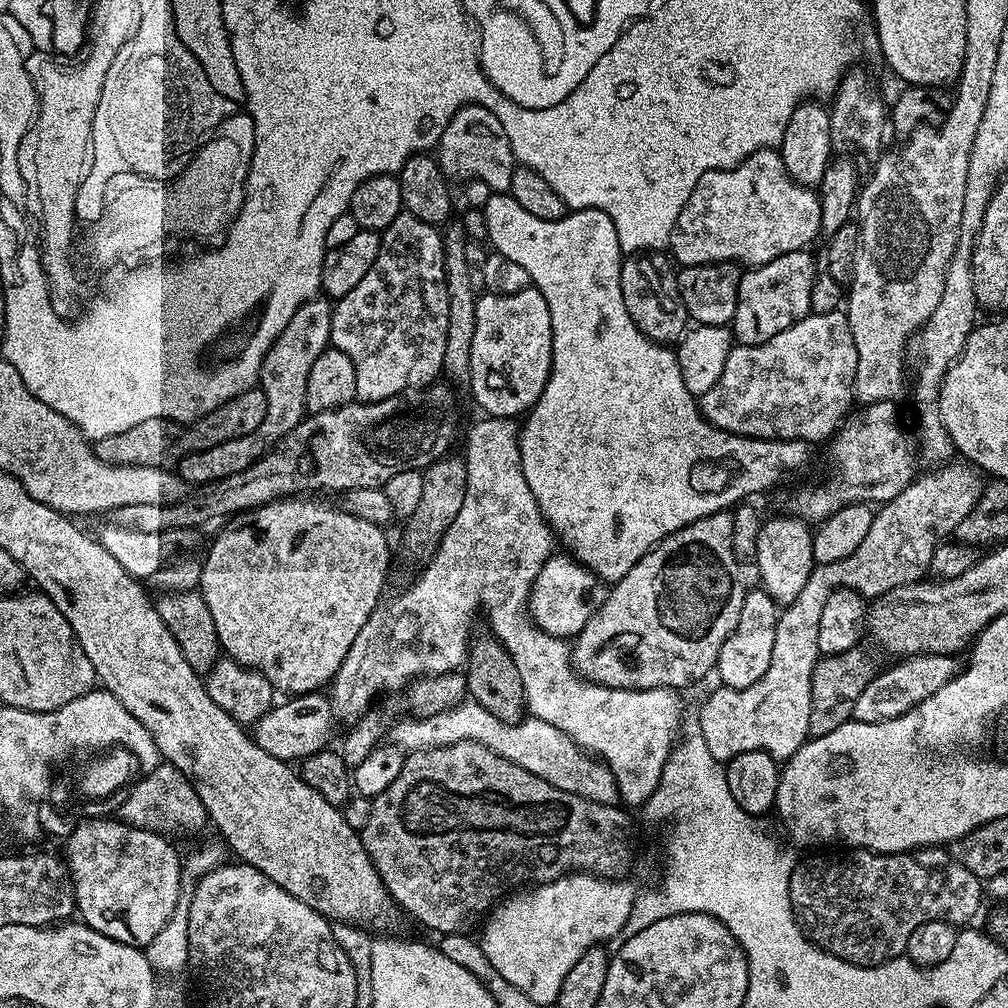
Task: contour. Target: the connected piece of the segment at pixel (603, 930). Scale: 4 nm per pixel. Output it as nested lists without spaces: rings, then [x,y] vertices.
[[[574,872],[548,884],[517,891],[483,921],[484,933],[478,936],[480,946],[491,965],[512,986],[541,1006],[555,1005],[558,990],[562,990],[562,981],[574,962],[591,948],[608,942],[604,940],[615,941],[622,926],[626,926],[638,895],[638,888],[628,882],[624,878]]]

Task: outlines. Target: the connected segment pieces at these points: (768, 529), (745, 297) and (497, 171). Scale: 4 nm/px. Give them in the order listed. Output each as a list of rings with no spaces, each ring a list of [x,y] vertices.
[[[791,514],[783,515],[761,523],[758,530],[758,570],[764,591],[772,595],[777,605],[787,606],[798,598],[798,594],[802,594],[817,563],[812,545],[813,529],[809,521]]]
[[[811,251],[791,252],[774,258],[774,262],[766,262],[749,267],[741,275],[738,286],[738,306],[734,306],[734,318],[730,325],[730,331],[740,344],[761,344],[774,334],[782,334],[790,326],[794,326],[802,318],[806,318],[812,312],[810,306],[811,291],[814,290],[814,282],[818,275],[818,264],[812,261]]]
[[[465,104],[454,118],[448,120],[438,145],[438,163],[449,181],[486,182],[486,186],[490,186],[496,194],[504,194],[511,189],[514,170],[518,167],[510,138],[506,138],[506,130],[502,130],[502,122],[498,122],[489,108],[477,104]]]

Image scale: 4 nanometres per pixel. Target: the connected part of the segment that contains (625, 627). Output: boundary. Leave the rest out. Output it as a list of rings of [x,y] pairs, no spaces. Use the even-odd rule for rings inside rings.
[[[725,510],[715,512],[706,518],[698,518],[698,522],[690,522],[682,530],[670,534],[661,540],[656,547],[650,549],[640,561],[635,564],[621,580],[611,585],[610,591],[605,597],[604,604],[586,622],[586,626],[571,641],[572,663],[577,672],[585,680],[593,680],[596,684],[610,686],[611,688],[671,688],[673,690],[685,690],[691,684],[699,685],[704,679],[706,670],[716,666],[718,654],[722,650],[722,642],[730,638],[734,626],[738,626],[738,614],[742,614],[742,602],[746,591],[744,584],[738,578],[738,562],[734,558],[732,539],[734,538],[734,518],[732,512]]]

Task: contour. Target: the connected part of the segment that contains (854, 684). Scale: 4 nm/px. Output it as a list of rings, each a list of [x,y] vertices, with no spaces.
[[[857,646],[834,656],[821,656],[820,661],[814,666],[814,674],[810,682],[812,705],[810,706],[809,733],[813,737],[830,734],[838,726],[842,726],[852,719],[854,702],[862,695],[862,690],[870,686],[870,682],[881,671],[882,663],[865,646]]]

